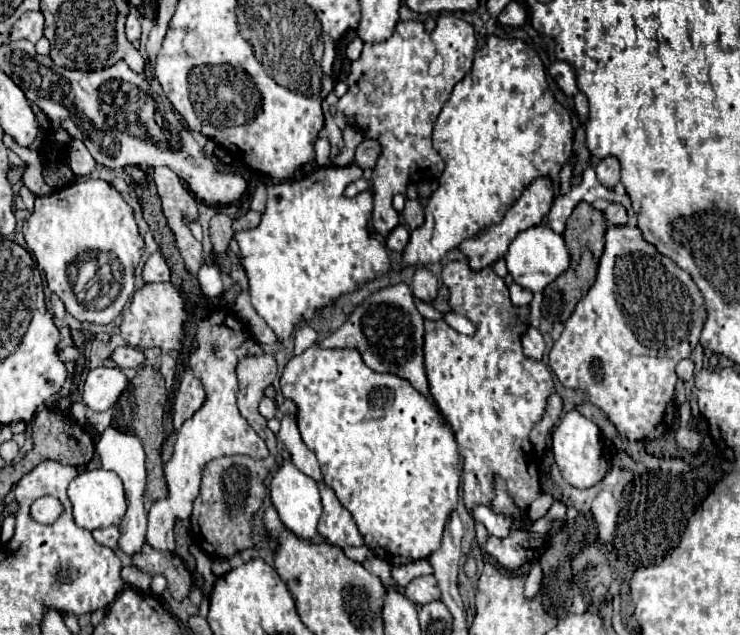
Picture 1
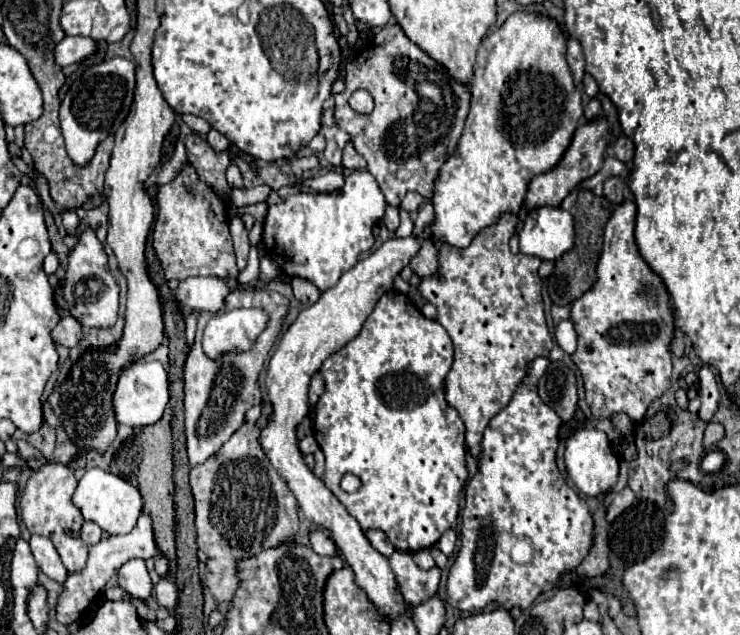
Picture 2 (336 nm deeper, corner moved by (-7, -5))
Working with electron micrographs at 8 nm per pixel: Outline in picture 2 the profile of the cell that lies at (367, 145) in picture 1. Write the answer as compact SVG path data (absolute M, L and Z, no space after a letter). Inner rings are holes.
M348 142L348 144L344 146L344 160L342 160L342 166L344 166L346 170L362 170L362 168L366 168L364 158L354 150L352 142Z

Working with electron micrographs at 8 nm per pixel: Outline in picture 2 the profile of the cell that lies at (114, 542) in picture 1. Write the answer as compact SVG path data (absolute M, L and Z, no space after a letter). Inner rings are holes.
M84 522L84 526L82 526L82 540L86 544L96 544L96 542L100 542L100 538L102 538L100 526L96 526L94 522Z

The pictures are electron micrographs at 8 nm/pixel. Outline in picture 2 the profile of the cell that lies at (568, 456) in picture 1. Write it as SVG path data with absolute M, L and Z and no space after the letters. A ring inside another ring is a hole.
M582 428L566 440L564 462L568 476L572 478L576 488L586 496L598 496L608 492L618 480L618 458L612 454L606 434L596 428Z

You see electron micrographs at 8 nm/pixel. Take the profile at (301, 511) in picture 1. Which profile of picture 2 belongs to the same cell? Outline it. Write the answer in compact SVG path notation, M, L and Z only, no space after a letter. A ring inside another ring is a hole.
M320 528L310 530L310 546L312 546L312 550L316 554L322 554L322 556L336 554L336 546L334 546L332 538L324 530L320 530Z

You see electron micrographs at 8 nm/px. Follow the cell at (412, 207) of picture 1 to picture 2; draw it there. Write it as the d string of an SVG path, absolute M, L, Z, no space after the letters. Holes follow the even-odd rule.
M408 192L406 194L406 198L402 200L402 204L400 204L400 208L404 208L406 212L416 212L418 208L420 208L420 204L424 202L424 198L420 196L420 194L416 194L416 192Z

